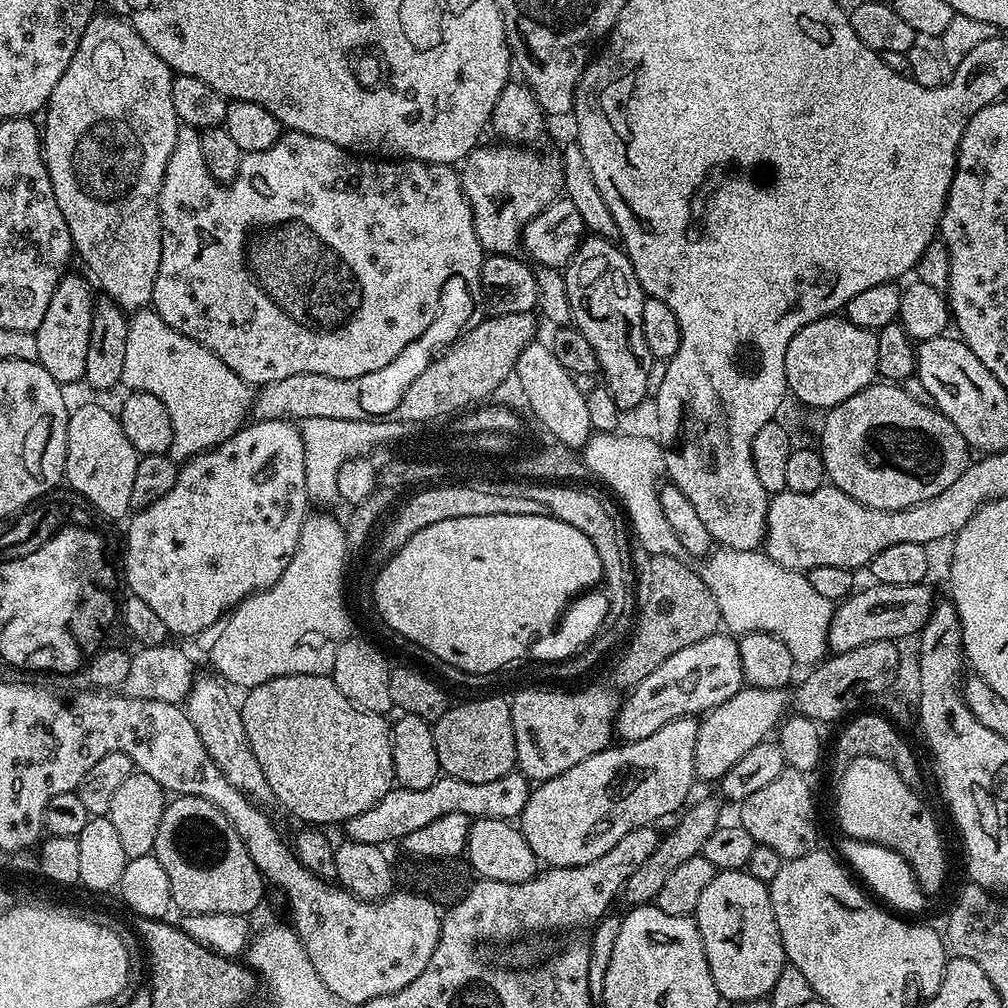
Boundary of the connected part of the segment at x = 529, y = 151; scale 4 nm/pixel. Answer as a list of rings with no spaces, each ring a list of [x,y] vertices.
[[[495,142],[489,148],[477,146],[472,153],[465,156],[459,169],[462,190],[468,199],[468,205],[474,218],[474,230],[480,239],[480,245],[488,254],[512,254],[521,247],[524,228],[546,206],[561,199],[564,191],[564,175],[557,157],[543,156],[535,152],[532,146],[505,146]]]

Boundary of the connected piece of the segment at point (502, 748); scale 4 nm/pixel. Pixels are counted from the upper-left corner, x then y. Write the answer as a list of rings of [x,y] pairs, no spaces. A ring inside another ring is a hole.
[[[484,696],[481,700],[468,700],[465,704],[453,703],[442,718],[434,721],[432,733],[443,775],[453,776],[462,782],[494,782],[494,778],[502,778],[517,767],[512,705],[500,696]]]

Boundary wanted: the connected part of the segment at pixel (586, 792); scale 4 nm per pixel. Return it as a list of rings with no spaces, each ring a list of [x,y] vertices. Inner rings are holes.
[[[692,718],[671,720],[666,726],[662,726],[654,734],[650,734],[650,738],[621,743],[619,745],[621,748],[616,748],[617,746],[606,747],[600,752],[595,752],[590,758],[586,758],[586,762],[578,762],[578,766],[570,766],[570,770],[566,770],[554,778],[539,781],[529,791],[526,806],[520,811],[518,817],[520,833],[524,835],[526,842],[530,842],[530,850],[534,850],[537,861],[553,868],[578,868],[582,864],[594,862],[594,858],[602,858],[602,854],[606,854],[610,850],[610,846],[614,846],[614,842],[618,842],[618,838],[630,834],[630,830],[655,825],[657,823],[655,820],[660,820],[663,816],[670,815],[671,812],[677,811],[676,813],[679,813],[689,803],[690,797],[688,795],[692,792],[692,783],[697,783],[698,780],[696,775],[697,725],[697,721]]]

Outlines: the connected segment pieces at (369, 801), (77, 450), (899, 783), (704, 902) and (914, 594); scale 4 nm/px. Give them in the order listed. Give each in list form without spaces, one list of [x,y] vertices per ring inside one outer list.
[[[298,674],[297,676],[279,676],[270,682],[262,682],[258,686],[247,689],[248,696],[239,705],[242,725],[245,726],[246,738],[249,739],[250,748],[253,750],[262,771],[266,774],[266,781],[269,782],[275,799],[278,804],[285,808],[292,816],[304,820],[308,826],[329,826],[328,824],[343,825],[350,818],[362,814],[364,810],[370,810],[377,804],[387,792],[391,792],[394,787],[396,775],[394,774],[394,754],[392,753],[392,729],[389,721],[381,713],[367,712],[365,708],[358,708],[338,690],[338,686],[332,681],[331,675],[311,676],[310,674]]]
[[[84,404],[81,408],[71,409],[68,418],[68,445],[66,446],[63,479],[66,484],[68,480],[67,487],[75,495],[82,497],[91,507],[93,504],[106,519],[122,519],[123,521],[129,515],[132,508],[130,493],[134,490],[134,474],[138,471],[139,461],[140,456],[134,450],[130,438],[126,438],[120,425],[119,415],[113,409],[111,412],[110,409],[103,408],[100,404]]]
[[[853,755],[836,788],[836,816],[845,837],[874,841],[898,851],[908,860],[920,890],[936,892],[948,876],[948,856],[936,825],[936,816],[924,805],[909,781],[902,779],[892,765],[873,756]]]
[[[746,870],[717,871],[710,886],[702,890],[702,898],[698,898],[694,919],[702,934],[706,962],[710,966],[710,974],[714,978],[718,994],[729,1002],[765,999],[771,993],[774,982],[778,982],[778,974],[782,974],[786,963],[782,938],[778,934],[778,922],[772,909],[769,885],[763,880],[754,878]]]
[[[869,583],[869,588],[853,591],[835,605],[832,620],[828,623],[828,647],[833,653],[854,650],[864,643],[879,640],[901,642],[907,636],[915,637],[926,626],[938,596],[932,593],[931,583],[910,586],[890,586]]]

